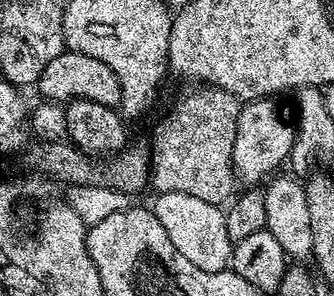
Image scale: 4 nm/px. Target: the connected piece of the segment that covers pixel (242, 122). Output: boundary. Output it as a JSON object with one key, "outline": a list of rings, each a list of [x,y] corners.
{"outline":[[[265,98],[263,100],[249,100],[243,105],[238,114],[238,126],[234,134],[234,150],[230,154],[232,162],[232,173],[236,175],[237,181],[244,186],[256,186],[261,182],[267,181],[269,177],[277,171],[276,167],[280,163],[287,161],[292,154],[292,143],[296,137],[293,125],[286,117],[280,113],[280,108],[276,105],[277,101],[272,98]]]}

